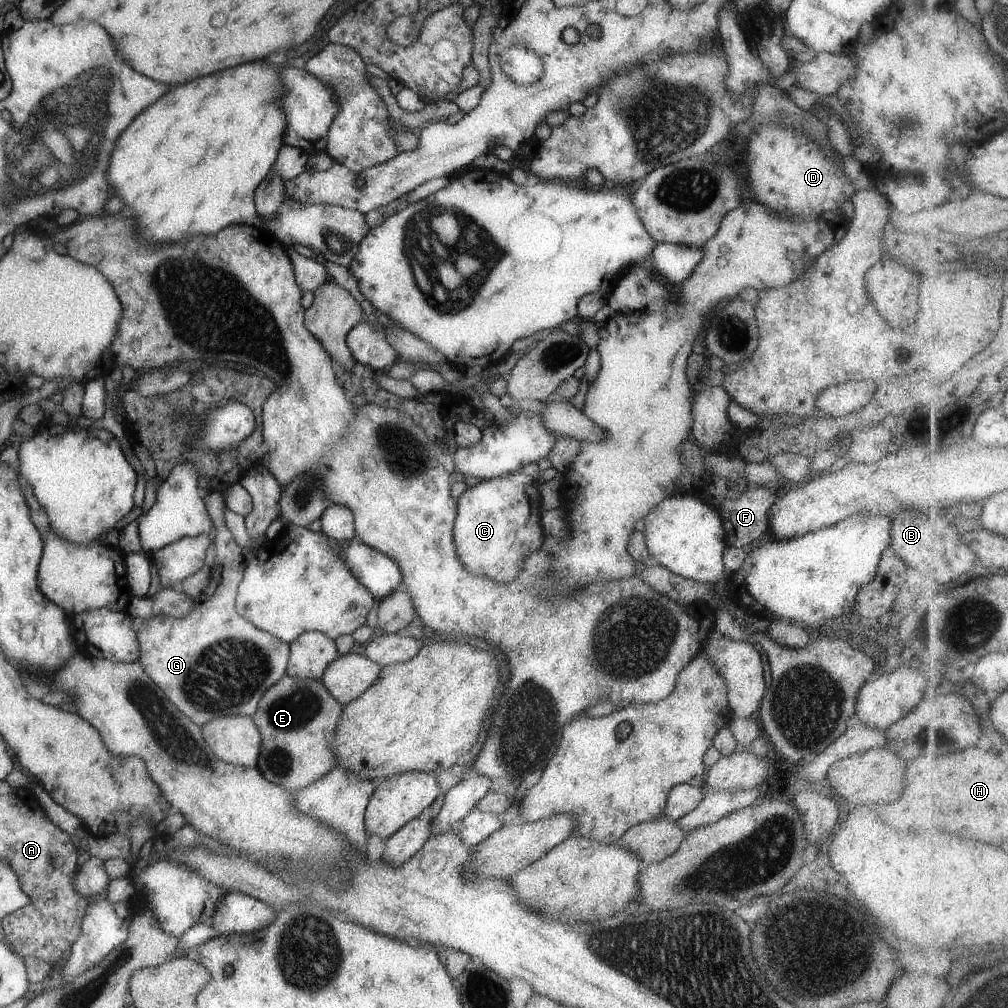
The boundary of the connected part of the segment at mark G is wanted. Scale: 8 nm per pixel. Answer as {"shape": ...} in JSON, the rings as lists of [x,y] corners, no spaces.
{"shape":[[[207,492],[202,499],[216,530],[213,538],[215,558],[207,586],[205,586],[206,593],[195,600],[189,612],[181,618],[157,615],[135,623],[140,652],[137,661],[140,662],[145,674],[154,682],[154,685],[162,690],[166,699],[198,727],[220,716],[250,717],[255,713],[261,694],[285,675],[289,652],[289,644],[271,634],[265,634],[258,628],[253,628],[246,618],[237,614],[234,598],[247,564],[245,551],[237,546],[230,532],[225,528],[223,522],[223,507],[225,506],[222,495],[217,492]]]}

